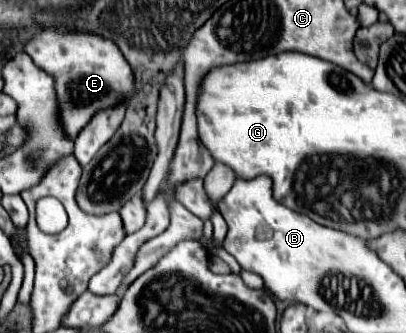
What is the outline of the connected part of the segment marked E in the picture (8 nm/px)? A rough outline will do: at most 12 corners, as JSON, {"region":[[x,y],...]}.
{"region":[[40,32],[24,50],[54,78],[68,138],[136,94],[110,40]]}

